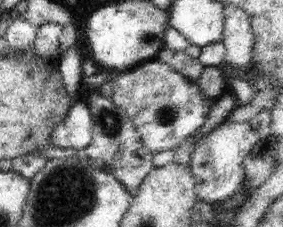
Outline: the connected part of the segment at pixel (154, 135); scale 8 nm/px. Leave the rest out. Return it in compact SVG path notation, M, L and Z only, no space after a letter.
M158 59L148 60L134 69L114 75L110 80L113 86L111 101L120 107L138 131L144 148L153 154L176 150L189 136L193 136L208 118L210 109L215 105L215 99L206 97L196 82L173 71L172 68Z

